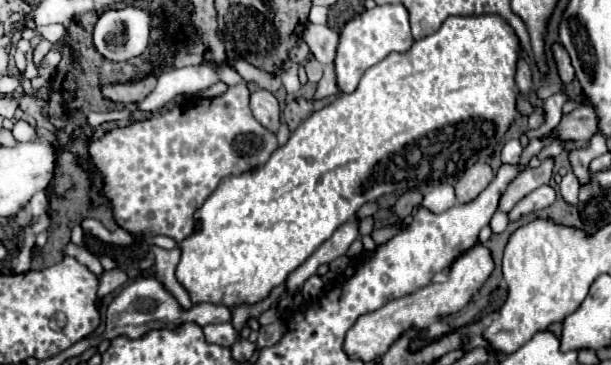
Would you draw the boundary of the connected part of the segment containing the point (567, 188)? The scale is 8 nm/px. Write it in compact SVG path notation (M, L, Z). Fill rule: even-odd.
M569 170L569 172L563 176L563 180L561 180L561 184L559 184L559 194L561 194L569 204L577 202L579 180L577 180L577 176L573 174L573 170Z

